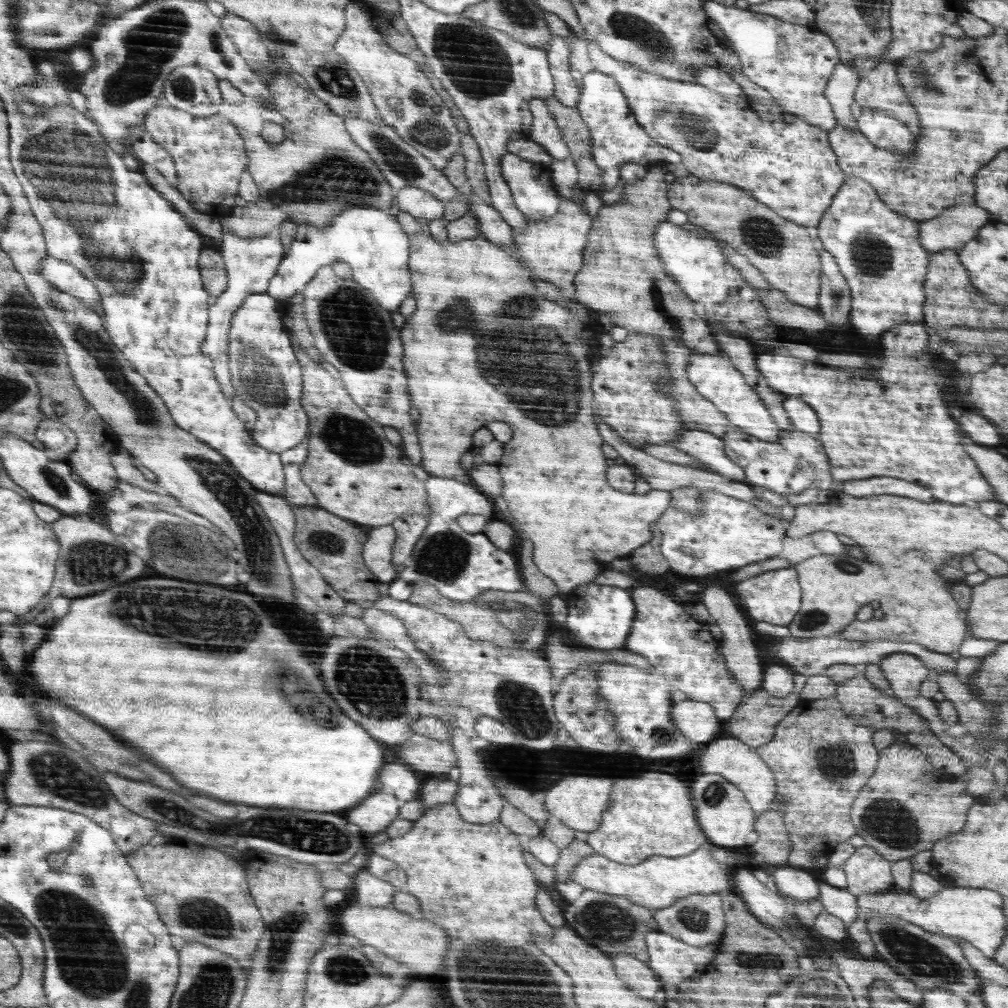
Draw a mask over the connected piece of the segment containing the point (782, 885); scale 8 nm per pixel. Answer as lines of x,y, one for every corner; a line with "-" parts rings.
779,866
772,872
772,882
769,884
776,892
794,901
812,901
819,897
818,880
804,870
790,866

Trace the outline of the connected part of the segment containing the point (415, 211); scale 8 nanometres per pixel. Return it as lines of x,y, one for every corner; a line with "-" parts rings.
408,187
400,190
396,196
398,210
408,212
418,221
432,221
443,218
444,202
418,187

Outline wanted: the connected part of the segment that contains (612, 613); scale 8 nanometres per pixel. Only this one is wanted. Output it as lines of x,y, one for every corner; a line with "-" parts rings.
592,581
572,590
571,594
574,594
574,598
584,600
583,605
569,607
568,617
564,623
564,626
572,632
574,640
579,643
579,647
605,651
620,648
626,642
628,634
631,634
630,626
634,626
632,624
632,620
635,620
634,614
638,614
638,610
634,610
635,602
632,602
633,598
630,598
628,589
596,585

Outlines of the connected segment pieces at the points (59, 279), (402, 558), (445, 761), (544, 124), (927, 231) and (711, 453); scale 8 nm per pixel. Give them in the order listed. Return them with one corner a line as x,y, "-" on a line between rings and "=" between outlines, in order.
46,255
41,262
41,274
68,294
76,295
90,307
103,304
103,296
96,283
71,262
=
404,514
398,521
394,521
391,525
397,530
396,540
393,544
391,564
400,568
410,563
412,549
423,536
426,526
428,526
425,516
418,514
=
422,734
410,736
402,745
396,746
396,756
409,768
432,774
447,774
458,765
454,747
448,740
436,740
=
535,98
531,101
530,109
534,115
531,140
541,144
552,159
564,160
570,156
570,149
562,137
562,131
556,123
556,118
546,105
546,100
=
951,205
939,217
920,224
920,241
931,253
941,250
960,251
967,242
978,236
979,230
992,214
976,205
=
684,429
680,442
672,442
672,447
700,461
708,471
736,481
745,480
743,467
728,459
727,444
715,434
705,430

